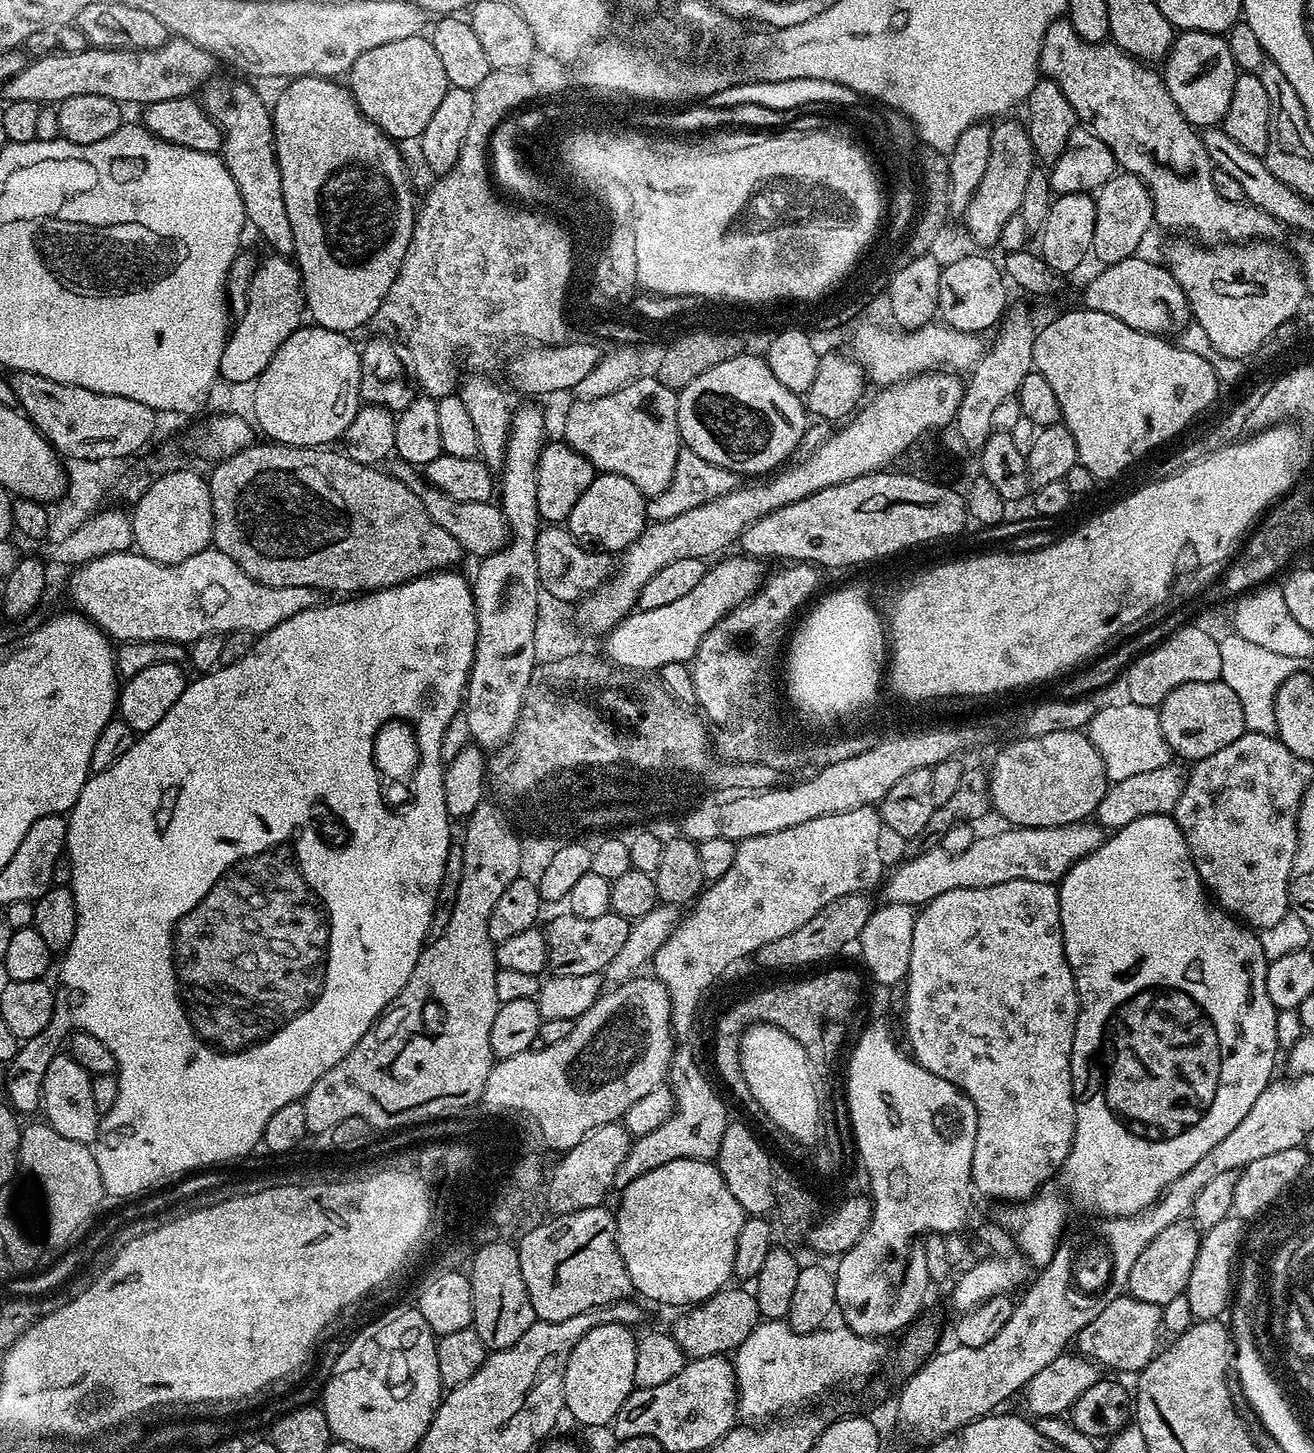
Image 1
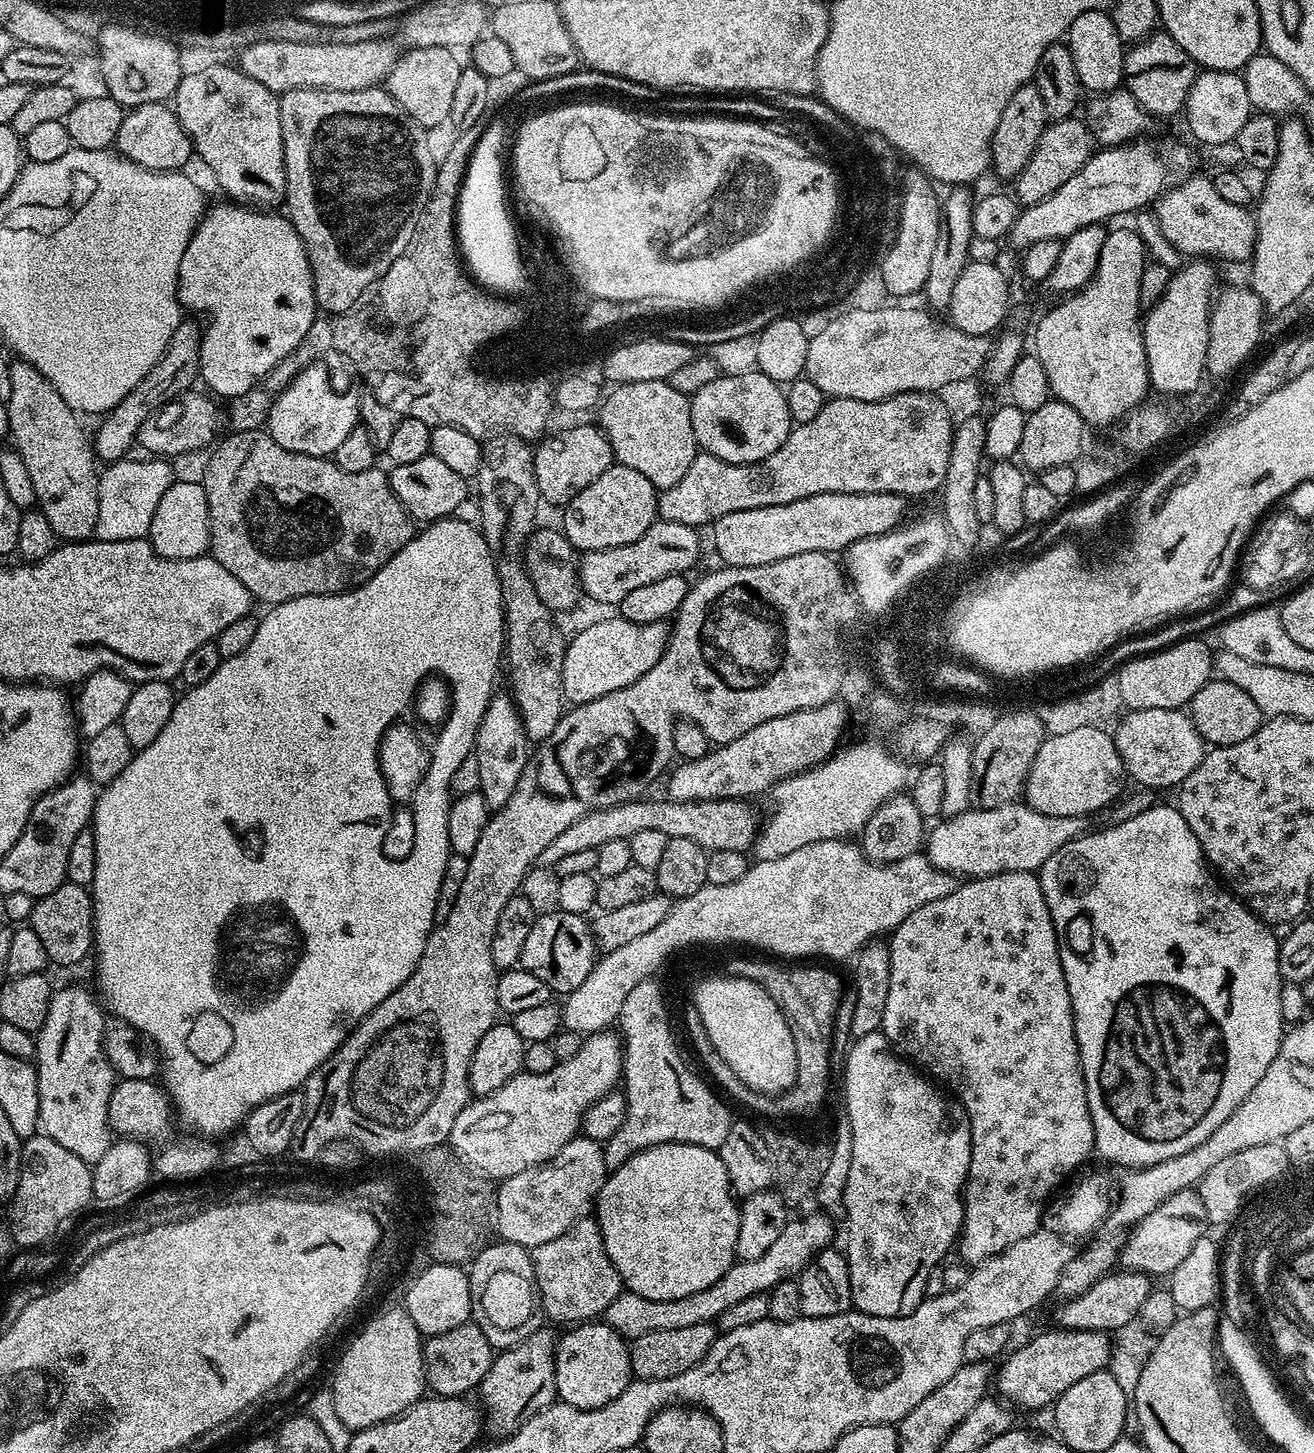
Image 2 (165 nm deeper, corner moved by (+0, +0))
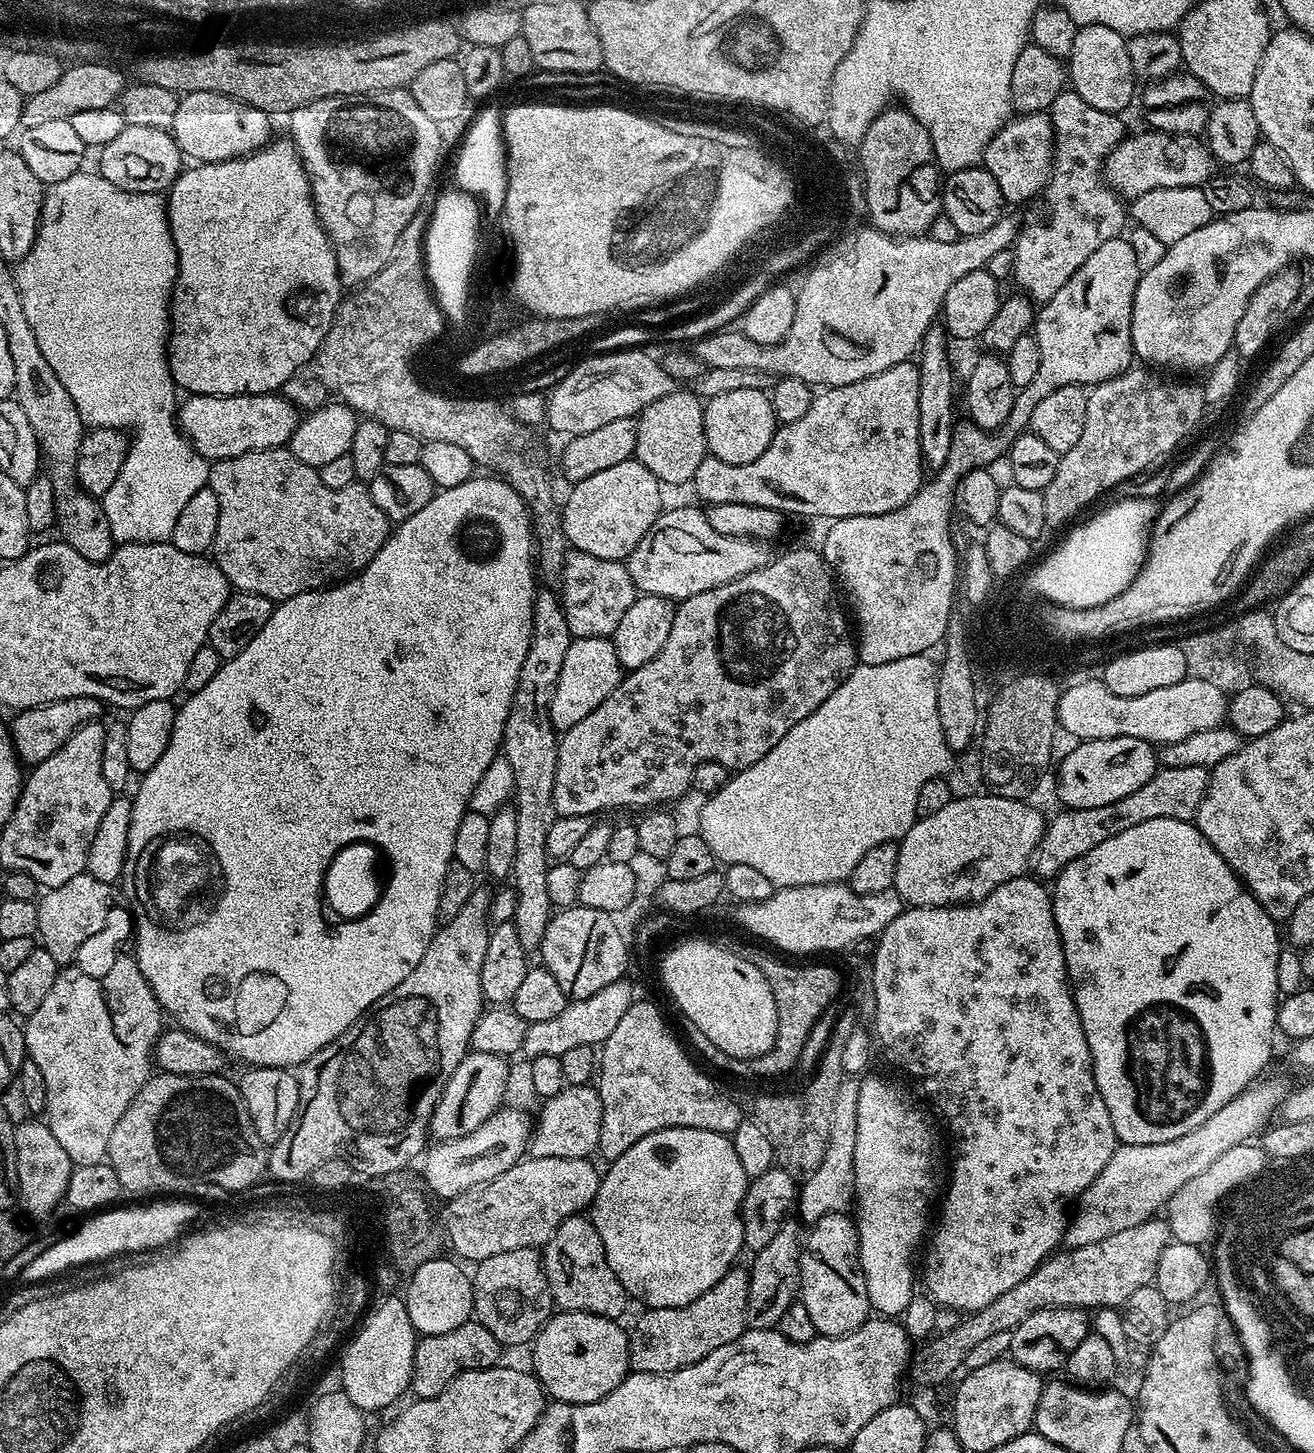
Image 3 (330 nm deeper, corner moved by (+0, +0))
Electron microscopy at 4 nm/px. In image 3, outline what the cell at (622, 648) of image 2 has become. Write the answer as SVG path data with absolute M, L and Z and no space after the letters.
M607 636L598 638L575 638L562 662L562 674L558 674L558 686L554 686L554 698L550 702L550 722L557 733L578 726L590 710L597 708L614 691L626 675L620 667L620 659Z

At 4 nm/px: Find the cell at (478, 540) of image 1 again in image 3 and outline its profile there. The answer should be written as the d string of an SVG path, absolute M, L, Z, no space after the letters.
M572 550L564 559L562 586L558 595L573 637L598 638L611 637L626 610L634 606L638 593L628 573L627 563L594 558L594 554Z

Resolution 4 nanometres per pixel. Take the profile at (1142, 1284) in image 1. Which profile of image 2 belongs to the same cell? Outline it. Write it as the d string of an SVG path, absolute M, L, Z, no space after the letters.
M1113 1270L1103 1276L1090 1290L1077 1296L1069 1296L1056 1308L1056 1328L1070 1330L1094 1330L1095 1332L1115 1333L1115 1328L1124 1328L1131 1320L1135 1321L1142 1310L1142 1302L1154 1291L1154 1284L1143 1272Z

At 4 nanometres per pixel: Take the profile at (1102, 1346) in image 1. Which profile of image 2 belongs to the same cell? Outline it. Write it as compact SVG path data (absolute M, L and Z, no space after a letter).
M1056 1328L1051 1331L1038 1333L1033 1340L1026 1341L1017 1352L1009 1351L1006 1359L999 1365L1000 1373L997 1376L995 1373L994 1388L995 1391L997 1388L1001 1392L997 1393L1009 1405L1017 1409L1047 1409L1055 1405L1056 1399L1066 1394L1066 1390L1074 1386L1074 1382L1095 1372L1105 1371L1109 1367L1114 1351L1114 1344L1108 1341L1111 1340L1109 1333L1069 1328Z

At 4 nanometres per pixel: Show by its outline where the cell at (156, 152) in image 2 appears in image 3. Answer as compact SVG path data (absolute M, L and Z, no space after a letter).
M125 124L122 134L118 134L118 138L114 138L114 142L105 148L99 149L98 156L98 171L106 178L106 182L114 182L114 186L131 192L163 193L171 188L182 171L180 147L166 128Z

